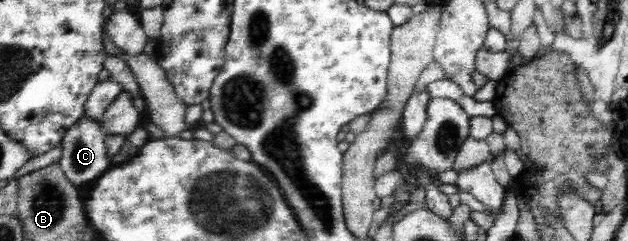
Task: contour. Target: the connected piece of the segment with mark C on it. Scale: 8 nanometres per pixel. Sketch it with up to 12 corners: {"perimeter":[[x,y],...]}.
{"perimeter":[[82,116],[61,139],[66,178],[81,192],[112,167],[106,133]]}

